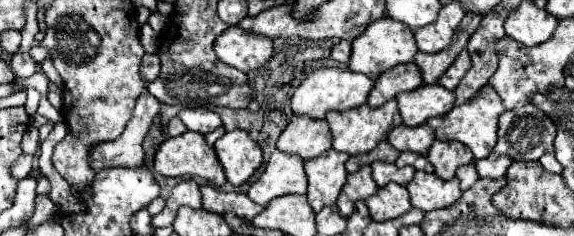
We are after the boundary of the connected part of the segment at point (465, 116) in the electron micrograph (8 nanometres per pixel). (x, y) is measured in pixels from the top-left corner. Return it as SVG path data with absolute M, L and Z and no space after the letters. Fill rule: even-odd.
M484 85L484 89L480 89L480 93L472 101L468 101L464 105L456 105L450 113L446 113L442 117L432 117L426 123L432 125L432 129L436 131L436 137L440 141L460 141L472 149L474 159L486 159L498 141L498 135L496 135L498 117L502 111L504 111L504 105L502 105L498 93L494 91L494 87Z

